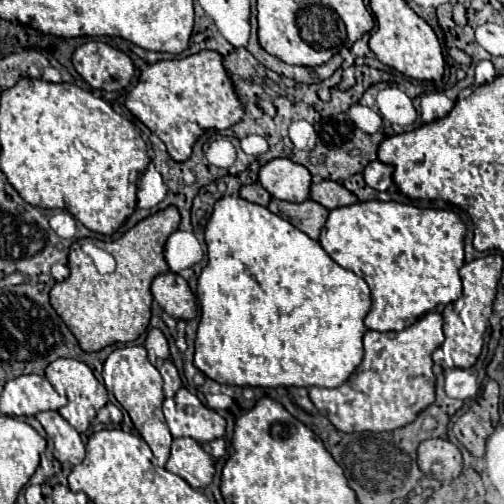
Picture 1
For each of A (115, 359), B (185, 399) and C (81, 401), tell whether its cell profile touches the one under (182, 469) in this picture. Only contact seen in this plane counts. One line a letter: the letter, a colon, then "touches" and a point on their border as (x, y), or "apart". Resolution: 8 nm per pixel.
A: touches (169, 452)
B: touches (189, 437)
C: apart

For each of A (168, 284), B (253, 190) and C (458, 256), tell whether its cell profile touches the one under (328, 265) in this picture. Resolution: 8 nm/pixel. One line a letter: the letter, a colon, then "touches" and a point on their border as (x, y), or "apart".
A: touches (196, 300)
B: touches (251, 201)
C: touches (353, 273)

